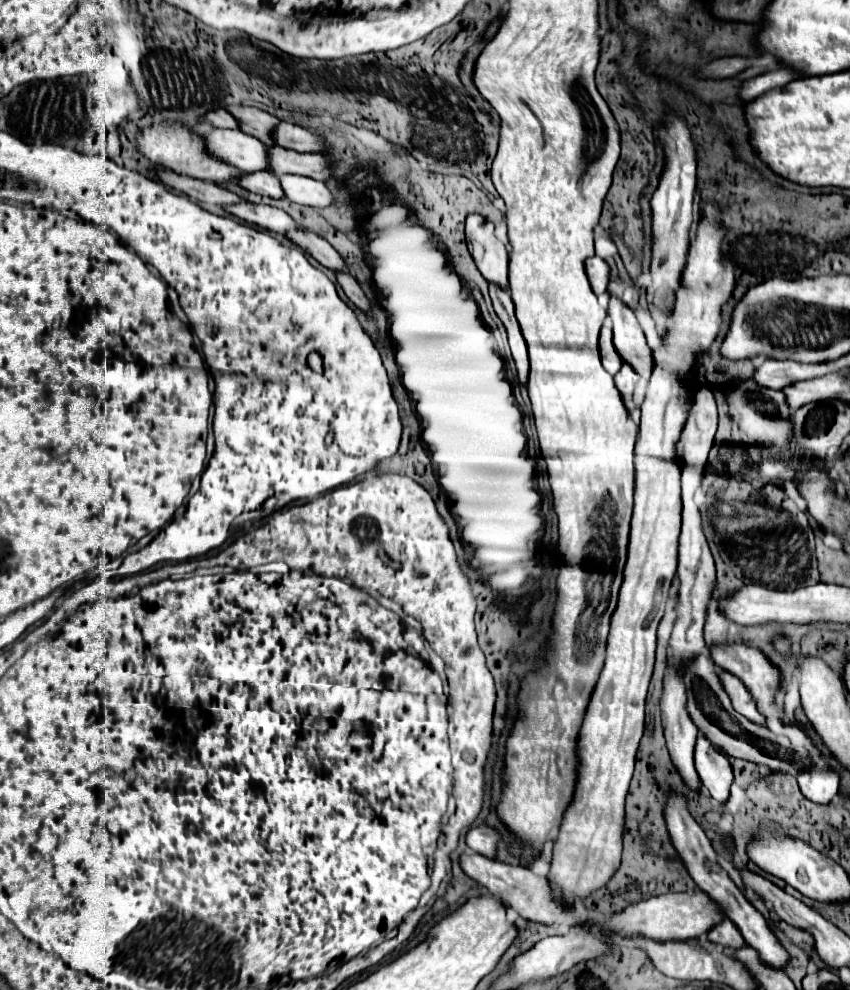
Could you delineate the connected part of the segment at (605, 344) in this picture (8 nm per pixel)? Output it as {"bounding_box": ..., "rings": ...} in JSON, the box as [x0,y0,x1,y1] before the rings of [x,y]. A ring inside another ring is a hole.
{"bounding_box":[599,326,623,374],"rings":[[[603,326],[603,328],[601,328],[601,336],[599,336],[601,362],[603,362],[603,366],[605,366],[605,370],[607,370],[609,374],[617,374],[617,370],[619,370],[621,364],[623,364],[623,360],[621,360],[621,356],[617,354],[611,338],[613,338],[611,326]]]}

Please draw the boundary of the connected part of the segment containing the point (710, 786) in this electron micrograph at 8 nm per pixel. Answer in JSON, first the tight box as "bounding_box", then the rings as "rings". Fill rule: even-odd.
{"bounding_box":[695,736,733,804],"rings":[[[699,736],[695,746],[695,768],[703,786],[709,790],[709,796],[725,804],[729,800],[729,788],[733,784],[733,770],[727,756],[723,756],[703,736]]]}

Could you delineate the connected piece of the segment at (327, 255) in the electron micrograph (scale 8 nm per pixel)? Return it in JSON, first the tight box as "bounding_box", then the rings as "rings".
{"bounding_box":[285,230,345,270],"rings":[[[293,230],[293,234],[285,234],[293,244],[303,248],[307,254],[311,254],[319,264],[331,270],[345,270],[343,258],[337,254],[337,250],[323,240],[321,236],[307,232],[307,230]]]}

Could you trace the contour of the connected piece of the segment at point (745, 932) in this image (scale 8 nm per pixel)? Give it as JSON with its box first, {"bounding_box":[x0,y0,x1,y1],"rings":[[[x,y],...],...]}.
{"bounding_box":[665,794,789,970],"rings":[[[669,794],[669,798],[667,798],[667,810],[665,810],[665,820],[667,820],[667,826],[669,826],[669,834],[671,834],[673,846],[679,852],[681,860],[685,862],[687,872],[695,880],[697,888],[701,888],[703,892],[707,892],[715,902],[719,902],[723,906],[725,916],[739,928],[739,932],[745,938],[745,942],[749,946],[753,946],[757,950],[757,954],[761,954],[761,962],[769,962],[769,966],[777,966],[779,970],[785,970],[785,966],[789,964],[787,950],[781,946],[781,942],[777,940],[777,936],[771,932],[767,920],[745,900],[743,892],[735,886],[735,882],[729,878],[729,874],[719,866],[717,852],[713,850],[713,846],[711,846],[709,838],[705,836],[703,828],[687,812],[683,796]]]}

